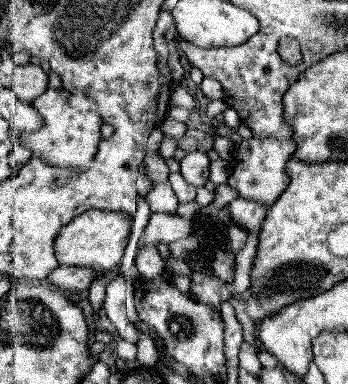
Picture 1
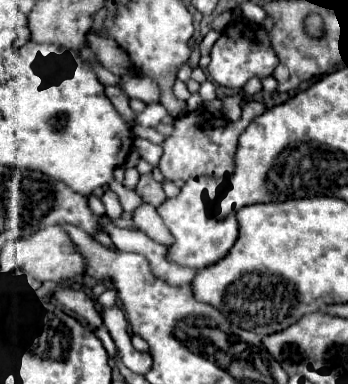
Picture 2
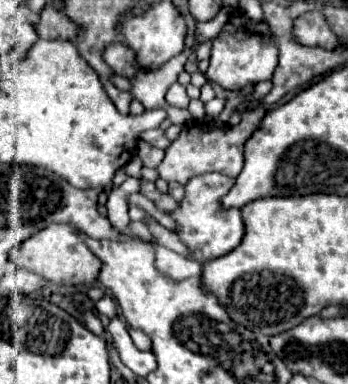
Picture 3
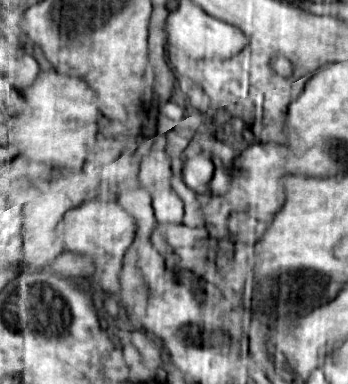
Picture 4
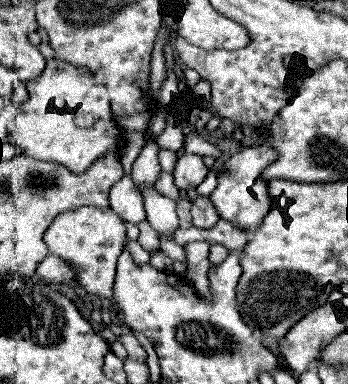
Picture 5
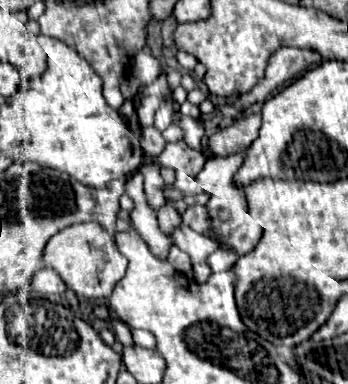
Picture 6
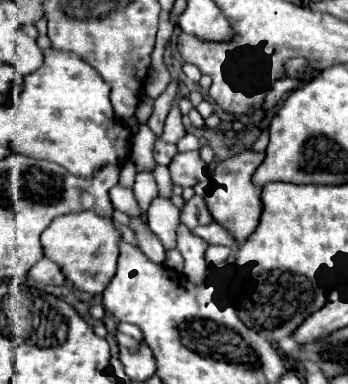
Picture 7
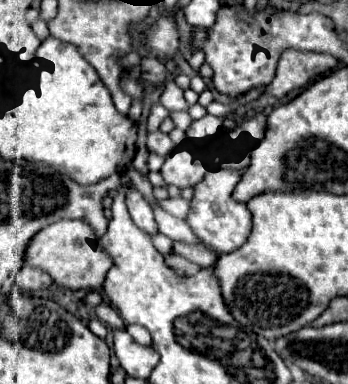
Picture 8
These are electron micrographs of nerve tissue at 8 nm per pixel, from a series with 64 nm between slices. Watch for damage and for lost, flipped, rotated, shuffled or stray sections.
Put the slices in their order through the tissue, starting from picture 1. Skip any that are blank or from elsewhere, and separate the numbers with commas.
1, 4, 5, 7, 6, 8, 3, 2

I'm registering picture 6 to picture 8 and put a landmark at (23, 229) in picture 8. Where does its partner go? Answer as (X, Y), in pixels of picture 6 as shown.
(31, 236)

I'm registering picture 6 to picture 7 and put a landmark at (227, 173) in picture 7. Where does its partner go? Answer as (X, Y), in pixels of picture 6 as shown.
(219, 166)

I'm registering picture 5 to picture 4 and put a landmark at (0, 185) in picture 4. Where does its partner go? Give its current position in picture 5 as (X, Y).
(7, 182)

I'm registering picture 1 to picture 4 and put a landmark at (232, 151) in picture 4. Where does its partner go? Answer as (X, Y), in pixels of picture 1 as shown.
(226, 142)

